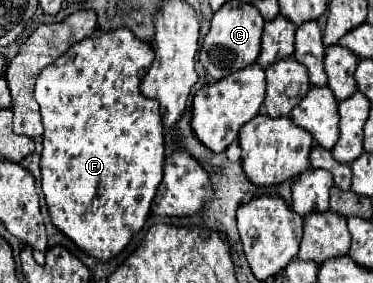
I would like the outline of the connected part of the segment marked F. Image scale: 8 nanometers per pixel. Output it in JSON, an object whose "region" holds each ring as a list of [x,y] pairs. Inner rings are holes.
{"region":[[[117,28],[117,30],[109,30],[109,32],[101,32],[101,34],[93,34],[77,44],[73,44],[63,56],[59,56],[53,64],[49,64],[47,68],[41,70],[37,84],[35,84],[35,100],[41,106],[41,118],[43,118],[43,152],[41,152],[41,190],[45,194],[45,202],[49,208],[49,216],[51,222],[65,234],[69,236],[77,248],[81,248],[85,254],[97,258],[97,260],[109,260],[115,254],[119,254],[127,242],[135,236],[135,232],[139,232],[149,216],[151,210],[151,202],[153,196],[157,192],[157,186],[161,184],[163,178],[163,160],[165,160],[165,140],[163,140],[163,124],[159,118],[159,102],[145,98],[139,92],[139,82],[141,76],[145,76],[147,68],[151,66],[155,58],[153,46],[135,38],[135,34],[129,28]]]}

